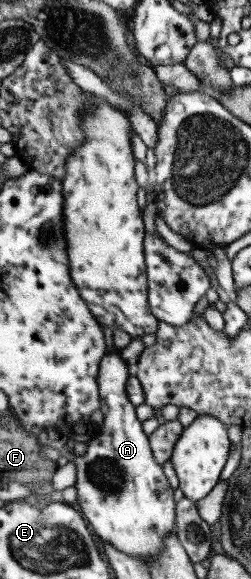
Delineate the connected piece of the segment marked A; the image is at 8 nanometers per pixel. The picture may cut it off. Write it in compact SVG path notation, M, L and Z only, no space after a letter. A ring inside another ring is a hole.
M114 348L113 351L103 355L98 362L96 383L100 402L99 412L103 414L103 421L94 427L95 435L88 440L85 454L77 456L69 453L66 450L67 436L55 432L53 428L44 428L36 438L40 446L56 449L61 457L73 463L75 467L74 488L75 495L77 495L76 508L96 540L103 540L130 557L139 557L142 561L154 561L165 536L174 530L175 502L172 489L162 474L161 466L153 460L148 438L141 431L141 423L135 417L135 406L127 400L125 381L131 375L133 368L121 360L119 353L119 349Z

